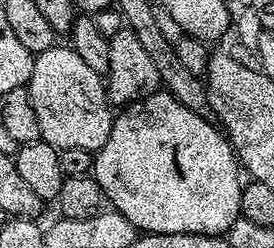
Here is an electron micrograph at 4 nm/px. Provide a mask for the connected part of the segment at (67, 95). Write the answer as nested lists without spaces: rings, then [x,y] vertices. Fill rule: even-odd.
[[[56,45],[36,55],[26,89],[37,112],[40,140],[53,145],[56,151],[85,149],[98,153],[109,141],[113,104],[107,99],[104,76],[89,69],[74,47]]]

